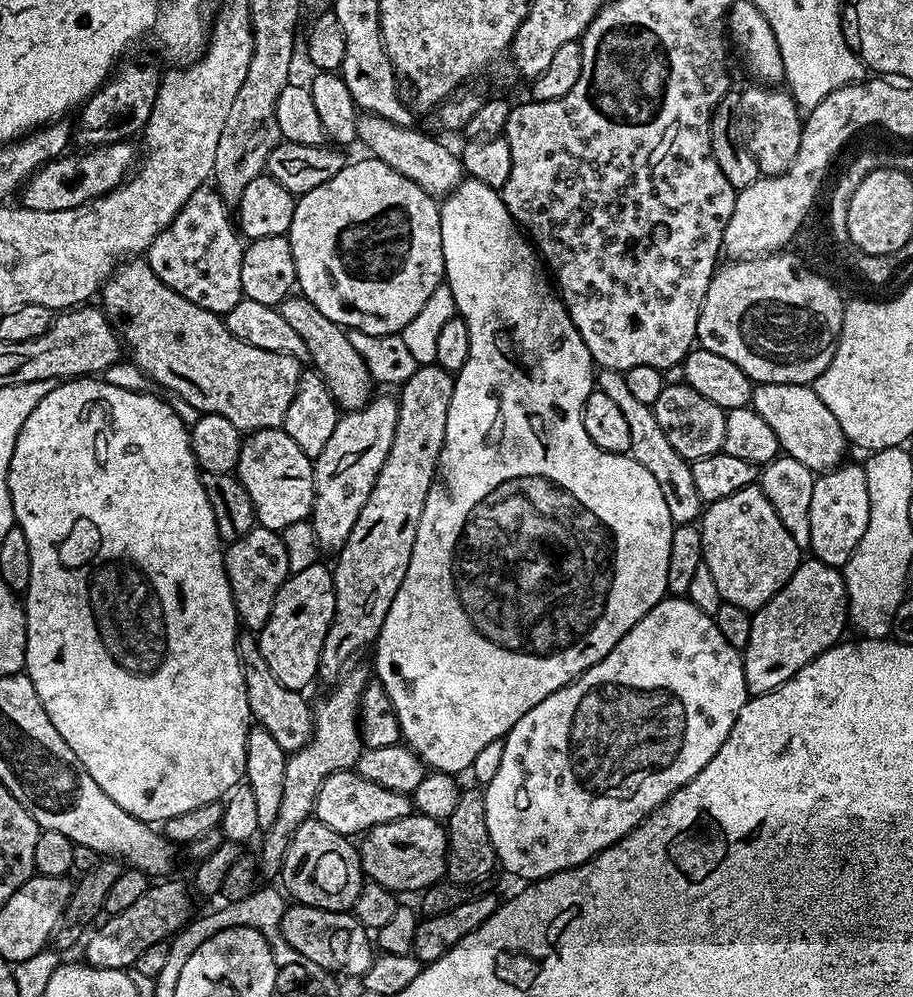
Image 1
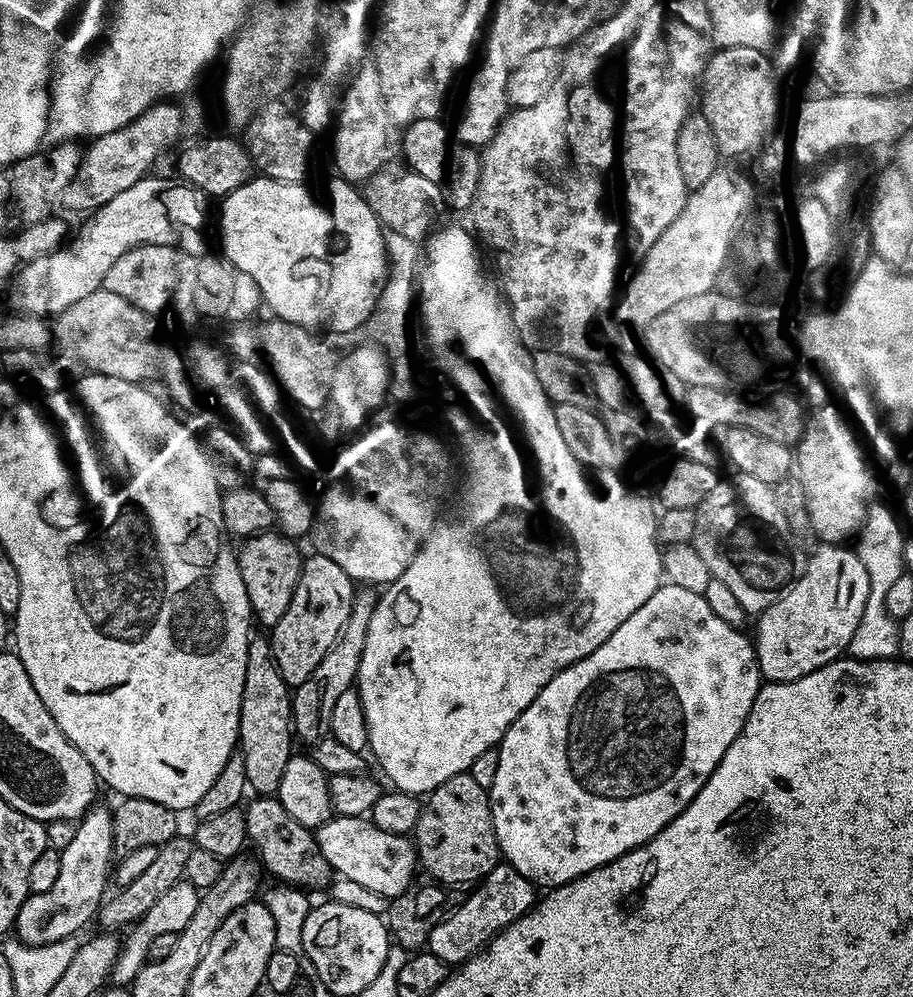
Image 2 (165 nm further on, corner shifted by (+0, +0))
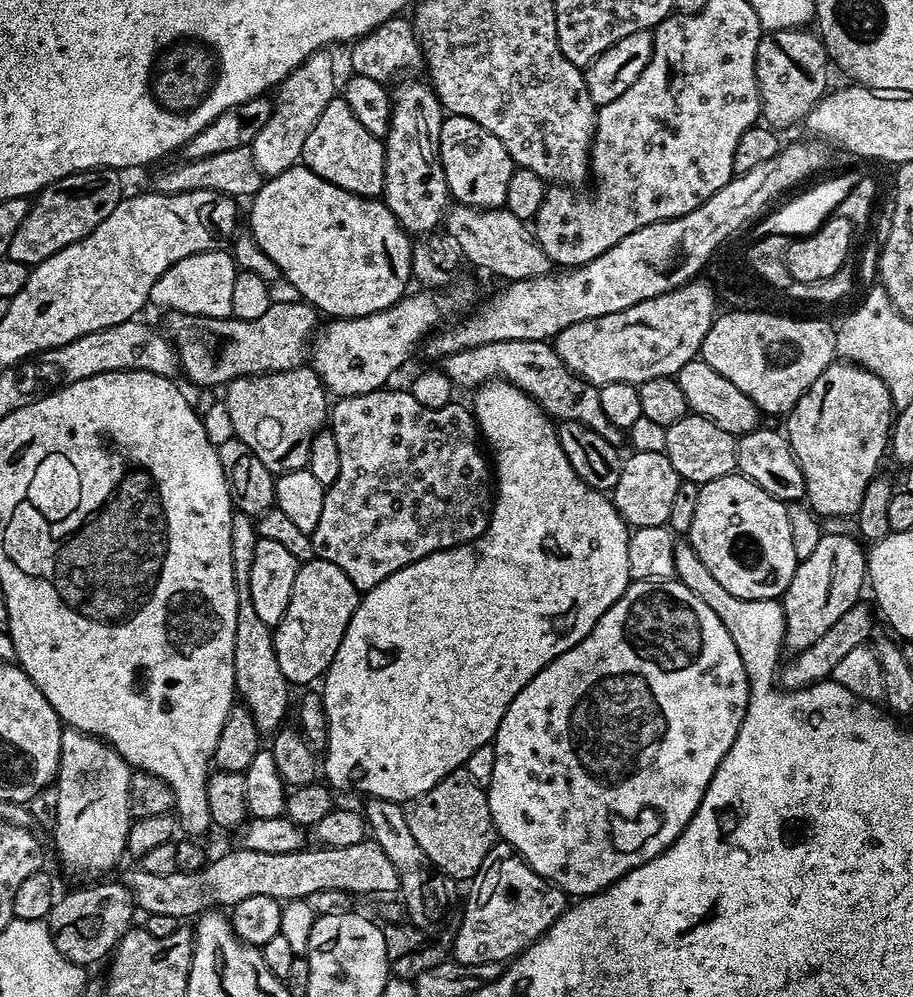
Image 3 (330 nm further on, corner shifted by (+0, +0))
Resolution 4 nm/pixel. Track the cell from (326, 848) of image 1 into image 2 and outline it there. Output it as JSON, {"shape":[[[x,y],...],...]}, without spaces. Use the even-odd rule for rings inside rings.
{"shape":[[[260,794],[255,798],[247,801],[248,809],[243,809],[245,820],[245,830],[247,839],[254,849],[255,855],[258,857],[263,871],[268,872],[272,876],[277,876],[277,881],[287,882],[289,885],[295,886],[303,890],[311,890],[310,888],[320,888],[329,883],[333,879],[334,873],[332,867],[326,862],[326,858],[322,858],[322,854],[318,850],[313,833],[307,828],[303,828],[298,822],[294,822],[294,818],[290,818],[286,814],[286,810],[280,805],[279,800],[272,794]]]}

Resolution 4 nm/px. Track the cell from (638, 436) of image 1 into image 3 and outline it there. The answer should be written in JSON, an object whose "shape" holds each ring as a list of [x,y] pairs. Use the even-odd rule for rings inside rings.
{"shape":[[[511,340],[474,346],[470,350],[462,350],[458,354],[443,357],[442,370],[452,379],[457,389],[475,390],[482,384],[496,381],[508,386],[513,384],[524,391],[521,393],[527,399],[535,400],[553,421],[582,422],[582,426],[590,426],[616,447],[624,440],[623,431],[614,427],[603,413],[599,387],[574,375],[566,366],[566,362],[558,358],[555,347],[549,341]]]}

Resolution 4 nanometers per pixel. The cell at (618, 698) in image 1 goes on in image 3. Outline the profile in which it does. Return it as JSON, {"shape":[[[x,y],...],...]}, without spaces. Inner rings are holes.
{"shape":[[[675,578],[671,580],[632,580],[622,594],[622,598],[618,598],[618,602],[614,602],[614,606],[610,606],[610,610],[606,610],[606,614],[602,614],[602,618],[592,627],[590,634],[586,634],[586,638],[582,638],[582,642],[578,642],[573,648],[566,650],[558,658],[551,660],[508,704],[506,714],[496,731],[496,739],[494,741],[496,746],[494,778],[490,778],[490,786],[486,790],[488,801],[490,802],[490,814],[492,815],[492,821],[496,823],[499,839],[503,843],[509,844],[516,851],[516,855],[521,860],[527,862],[538,875],[546,878],[552,884],[558,885],[563,892],[568,893],[569,897],[593,896],[594,893],[601,892],[603,888],[611,886],[615,880],[623,878],[630,870],[650,862],[655,856],[665,852],[680,837],[682,830],[690,822],[692,815],[698,810],[698,806],[704,797],[704,792],[708,788],[710,778],[716,773],[722,758],[730,750],[730,746],[738,734],[738,726],[742,726],[742,718],[746,714],[747,705],[748,679],[746,678],[746,670],[742,666],[742,658],[738,658],[738,650],[734,646],[734,638],[730,638],[730,630],[726,630],[726,626],[722,626],[722,621],[718,618],[718,614],[714,614],[714,610],[710,610],[710,606],[706,606],[706,602],[702,602],[702,598],[690,594],[690,590],[686,590],[686,586],[682,586],[680,581]]]}

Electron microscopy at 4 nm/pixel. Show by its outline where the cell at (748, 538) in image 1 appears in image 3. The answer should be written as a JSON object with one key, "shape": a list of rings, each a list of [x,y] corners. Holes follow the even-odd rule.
{"shape":[[[739,474],[700,485],[694,522],[686,534],[698,558],[734,598],[762,600],[783,597],[796,573],[794,541],[790,539],[788,504],[775,500],[762,486]]]}

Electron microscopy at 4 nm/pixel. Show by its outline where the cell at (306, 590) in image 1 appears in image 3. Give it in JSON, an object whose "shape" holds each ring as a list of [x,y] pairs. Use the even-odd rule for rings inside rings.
{"shape":[[[313,558],[303,561],[298,570],[298,574],[294,578],[294,590],[290,590],[290,602],[286,606],[286,614],[282,614],[282,618],[274,625],[272,641],[274,642],[274,654],[278,654],[278,667],[282,670],[282,674],[287,678],[289,685],[308,684],[304,686],[312,686],[312,684],[321,679],[327,672],[330,662],[334,658],[334,654],[338,654],[338,646],[342,642],[342,638],[346,634],[346,626],[350,622],[350,618],[354,614],[354,610],[360,605],[361,593],[354,586],[354,582],[350,578],[346,578],[346,574],[342,570],[338,570],[338,566],[334,566],[334,562],[326,562],[319,558]]]}

